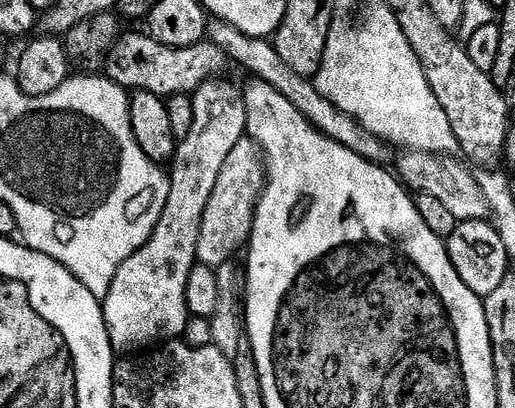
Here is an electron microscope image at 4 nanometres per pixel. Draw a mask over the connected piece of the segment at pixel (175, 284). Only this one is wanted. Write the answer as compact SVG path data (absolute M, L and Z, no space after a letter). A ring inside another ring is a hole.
M209 79L191 94L194 123L190 127L190 135L186 135L186 139L177 144L176 155L170 165L170 195L166 199L166 207L150 239L137 253L130 255L126 263L122 263L118 275L114 275L110 291L102 298L104 322L112 340L113 350L117 354L124 355L129 351L139 350L136 349L139 345L152 347L157 343L183 338L184 329L188 326L190 314L186 303L186 283L190 279L190 271L198 263L196 252L202 231L202 215L206 215L206 203L210 203L210 195L214 195L214 183L218 183L222 163L226 163L230 151L234 151L234 143L246 136L248 128L243 92L239 88L235 89L230 82L220 80Z

